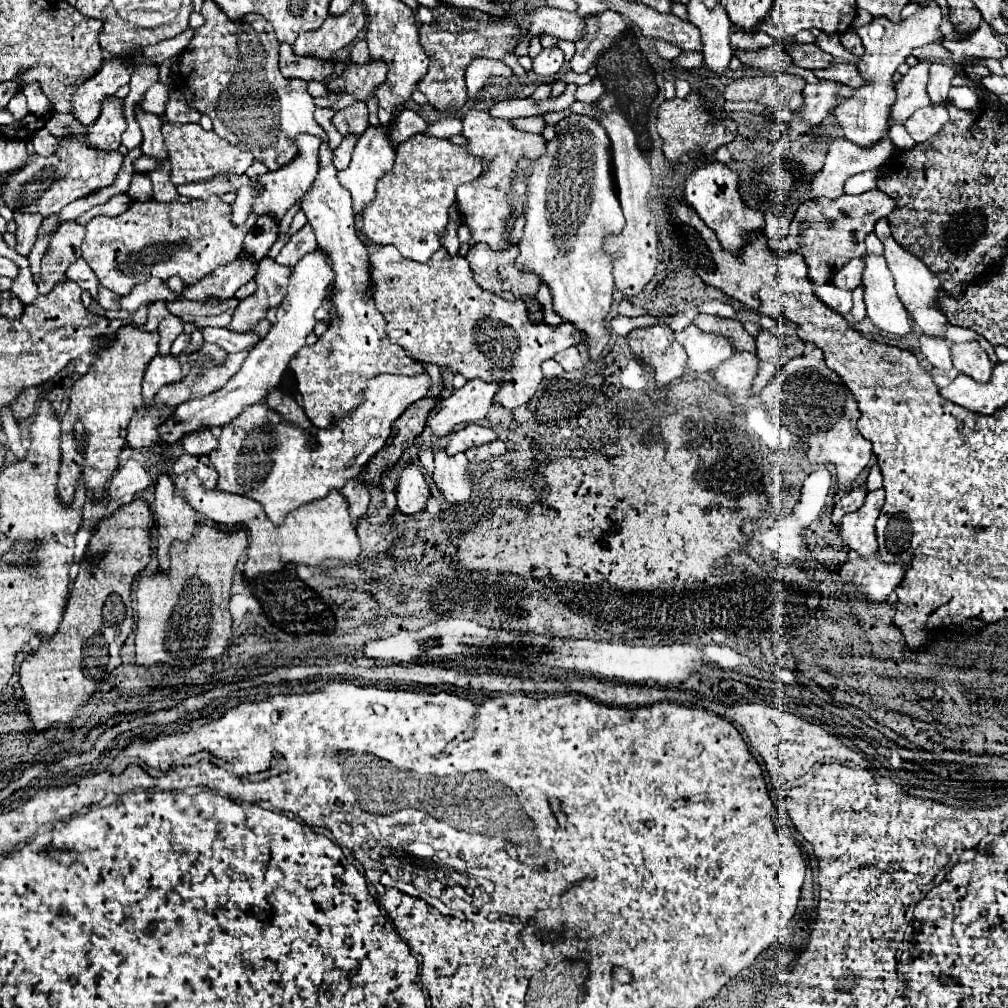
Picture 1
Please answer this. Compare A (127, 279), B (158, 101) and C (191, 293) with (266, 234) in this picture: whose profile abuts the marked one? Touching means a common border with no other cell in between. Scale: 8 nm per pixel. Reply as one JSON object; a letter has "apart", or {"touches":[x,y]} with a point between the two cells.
{"A":{"touches":[247,233]},"B":"apart","C":{"touches":[249,257]}}

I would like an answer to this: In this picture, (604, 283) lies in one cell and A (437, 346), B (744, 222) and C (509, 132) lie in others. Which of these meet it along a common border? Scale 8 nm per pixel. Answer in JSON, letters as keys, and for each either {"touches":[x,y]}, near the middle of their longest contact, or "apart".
{"A":{"touches":[577,330]},"B":"apart","C":{"touches":[532,159]}}

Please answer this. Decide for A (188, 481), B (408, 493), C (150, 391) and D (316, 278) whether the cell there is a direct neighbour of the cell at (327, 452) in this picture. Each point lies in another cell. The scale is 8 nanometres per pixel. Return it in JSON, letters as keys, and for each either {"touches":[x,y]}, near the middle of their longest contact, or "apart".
{"A":{"touches":[263,508]},"B":"apart","C":"apart","D":{"touches":[241,413]}}

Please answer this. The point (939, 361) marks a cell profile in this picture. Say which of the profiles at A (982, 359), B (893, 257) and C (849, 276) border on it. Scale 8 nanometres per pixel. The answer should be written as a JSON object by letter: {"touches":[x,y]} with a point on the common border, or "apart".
{"A":{"touches":[951,358]},"B":{"touches":[932,336]},"C":"apart"}

